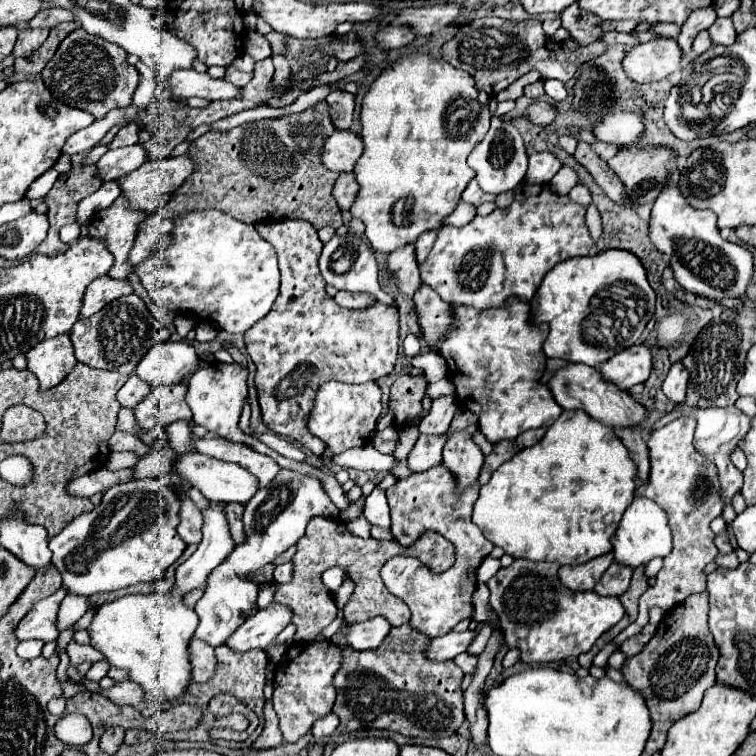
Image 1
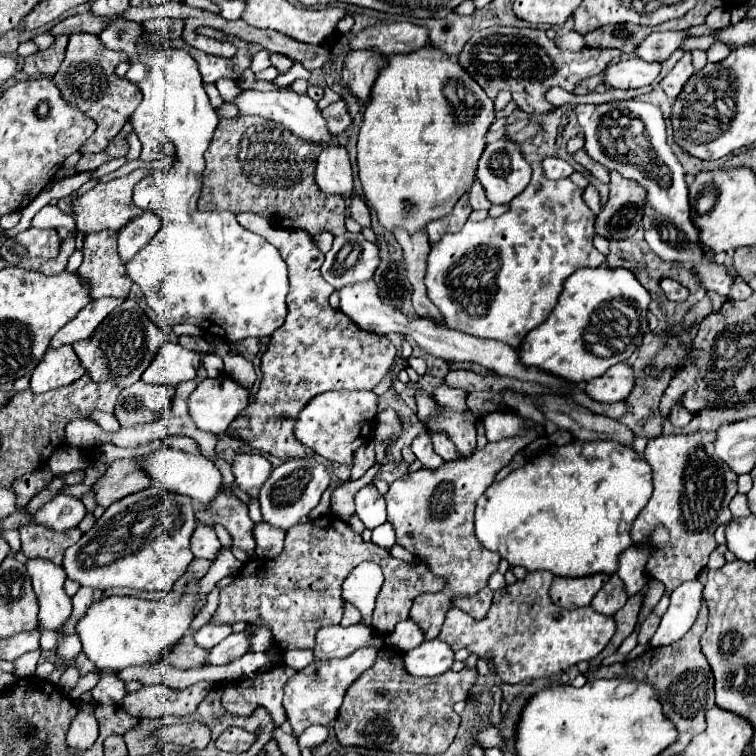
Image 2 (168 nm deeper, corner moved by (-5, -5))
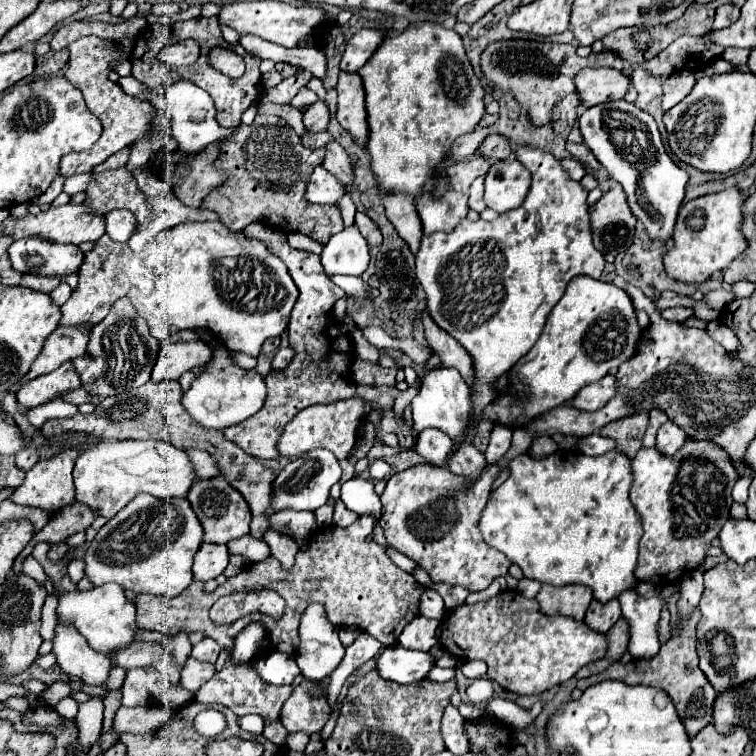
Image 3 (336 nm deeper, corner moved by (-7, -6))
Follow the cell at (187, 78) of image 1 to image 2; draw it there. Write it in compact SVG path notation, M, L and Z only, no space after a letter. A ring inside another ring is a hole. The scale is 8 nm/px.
M283 87L279 91L267 91L267 93L255 91L255 99L253 99L253 91L245 89L235 99L235 105L241 109L241 115L259 115L259 117L277 121L277 123L285 125L289 131L293 131L297 137L301 137L305 141L311 141L311 143L315 143L315 145L319 145L323 149L335 145L333 143L333 135L329 133L317 103L313 99L309 99L307 95L297 95L291 87Z

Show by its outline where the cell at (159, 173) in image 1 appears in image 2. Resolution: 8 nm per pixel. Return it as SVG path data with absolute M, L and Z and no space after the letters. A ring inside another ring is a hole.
M137 169L125 177L119 177L119 179L113 179L113 181L107 181L107 183L97 183L89 193L85 193L83 197L79 199L73 199L73 219L75 219L75 227L77 231L89 235L89 233L99 233L99 231L105 231L105 229L113 229L113 231L119 231L129 219L133 219L135 215L141 215L143 211L139 207L133 205L133 185L143 179L145 175L151 175L149 171L145 169Z

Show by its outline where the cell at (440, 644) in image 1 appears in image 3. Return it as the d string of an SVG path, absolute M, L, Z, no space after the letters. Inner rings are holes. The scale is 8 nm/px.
M387 646L377 658L377 670L385 680L397 684L411 684L423 680L435 666L435 656L431 652L407 650L403 646Z

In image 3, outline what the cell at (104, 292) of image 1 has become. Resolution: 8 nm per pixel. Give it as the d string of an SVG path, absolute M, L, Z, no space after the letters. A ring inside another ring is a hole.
M61 326L61 328L57 328L47 338L37 362L33 362L25 380L37 378L37 376L47 374L47 372L53 372L63 362L81 356L87 348L89 332L91 332L91 326L69 326L69 328Z

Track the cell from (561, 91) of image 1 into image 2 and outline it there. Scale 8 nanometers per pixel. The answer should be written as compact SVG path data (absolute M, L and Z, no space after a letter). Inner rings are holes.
M629 101L625 105L627 105L625 109L633 111L645 123L645 135L649 137L649 143L651 143L651 149L649 149L651 157L647 161L615 163L615 159L605 155L605 147L599 143L599 123L601 123L603 111L599 109L599 105L577 105L575 111L577 111L579 125L583 129L583 135L585 135L587 155L591 159L595 159L597 163L601 163L607 171L617 171L647 191L647 201L643 205L645 207L643 209L643 229L645 229L645 241L649 243L649 247L653 251L665 261L691 261L695 265L695 269L699 271L701 285L705 289L727 295L733 285L733 279L727 275L723 265L713 263L713 255L709 255L707 251L703 251L699 247L699 231L695 229L695 225L691 223L691 217L689 217L685 169L665 141L665 121L661 117L661 109L651 103L641 103L641 101Z

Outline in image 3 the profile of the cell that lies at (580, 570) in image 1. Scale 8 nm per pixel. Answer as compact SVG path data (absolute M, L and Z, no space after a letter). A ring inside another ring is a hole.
M543 584L537 594L541 610L549 616L563 614L577 620L585 618L585 612L593 600L593 590L587 586L551 586Z

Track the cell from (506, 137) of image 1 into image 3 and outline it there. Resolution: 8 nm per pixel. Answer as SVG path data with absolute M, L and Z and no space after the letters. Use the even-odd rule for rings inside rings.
M497 160L485 174L485 204L507 212L523 204L531 186L529 170L517 160Z

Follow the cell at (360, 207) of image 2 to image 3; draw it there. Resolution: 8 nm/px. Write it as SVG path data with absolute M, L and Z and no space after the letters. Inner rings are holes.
M357 212L357 216L355 216L355 226L359 228L359 232L365 236L365 240L369 242L369 246L379 246L381 244L381 232L379 232L379 228L373 224L373 220L367 216L367 214L363 214L363 212Z

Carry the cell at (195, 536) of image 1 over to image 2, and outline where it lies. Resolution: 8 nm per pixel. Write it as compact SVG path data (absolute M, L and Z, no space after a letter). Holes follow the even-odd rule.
M197 525L195 533L191 537L191 551L193 551L195 557L215 561L217 555L219 555L219 551L221 551L221 543L219 543L215 531L211 527Z

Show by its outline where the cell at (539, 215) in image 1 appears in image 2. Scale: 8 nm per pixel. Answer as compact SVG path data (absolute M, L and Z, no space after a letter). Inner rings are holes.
M541 161L531 163L531 167L531 185L511 201L501 217L487 217L479 223L467 221L461 231L445 233L431 245L425 271L427 295L443 313L447 327L479 339L503 341L513 349L519 347L529 329L535 329L549 317L563 291L563 281L573 271L579 267L599 267L605 261L605 257L593 247L595 213L581 199L583 189L573 185L571 179L547 179Z

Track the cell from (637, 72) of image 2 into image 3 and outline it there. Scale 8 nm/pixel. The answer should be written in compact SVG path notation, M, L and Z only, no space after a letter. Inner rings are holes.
M583 68L575 78L583 106L621 100L625 98L629 84L629 76L615 68Z

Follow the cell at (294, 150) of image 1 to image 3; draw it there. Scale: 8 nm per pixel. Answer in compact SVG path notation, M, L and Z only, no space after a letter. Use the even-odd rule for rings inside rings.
M241 124L233 134L219 140L219 158L215 160L215 168L227 174L227 180L217 186L201 204L201 210L215 212L225 226L231 230L243 230L249 222L261 222L265 226L275 226L281 232L301 232L319 242L329 242L329 238L341 232L343 218L341 208L337 204L313 204L305 198L305 188L309 184L309 176L313 166L321 164L321 150L305 148L289 124Z

